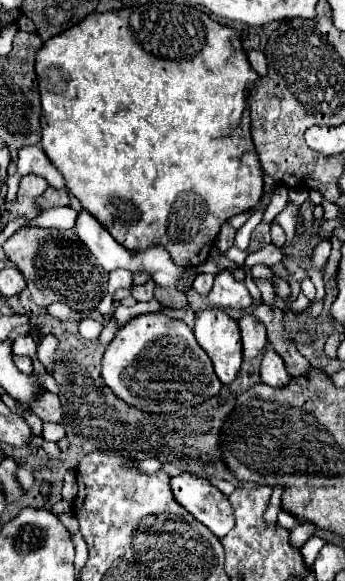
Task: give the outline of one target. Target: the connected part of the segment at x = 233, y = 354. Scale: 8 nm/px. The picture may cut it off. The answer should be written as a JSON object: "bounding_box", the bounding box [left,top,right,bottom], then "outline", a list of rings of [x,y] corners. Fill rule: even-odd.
{"bounding_box":[193,308,243,384],"outline":[[[217,308],[197,310],[193,334],[199,346],[213,360],[215,374],[219,376],[219,380],[223,384],[231,384],[239,374],[243,360],[237,322]]]}

